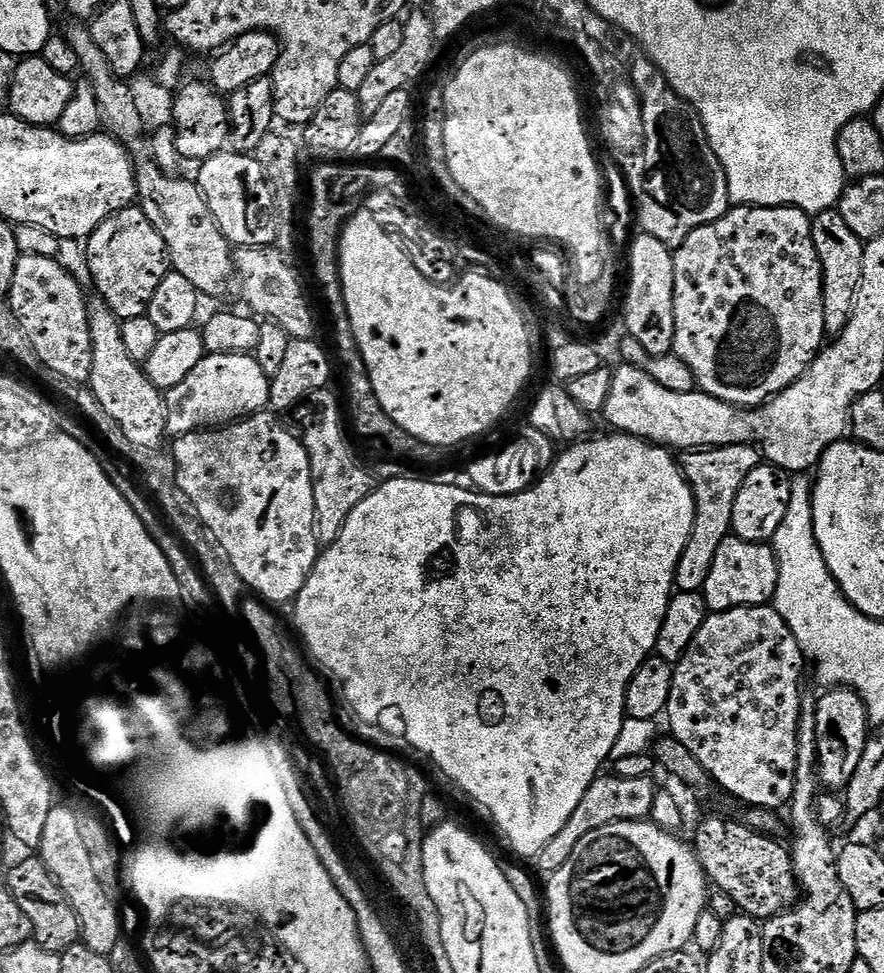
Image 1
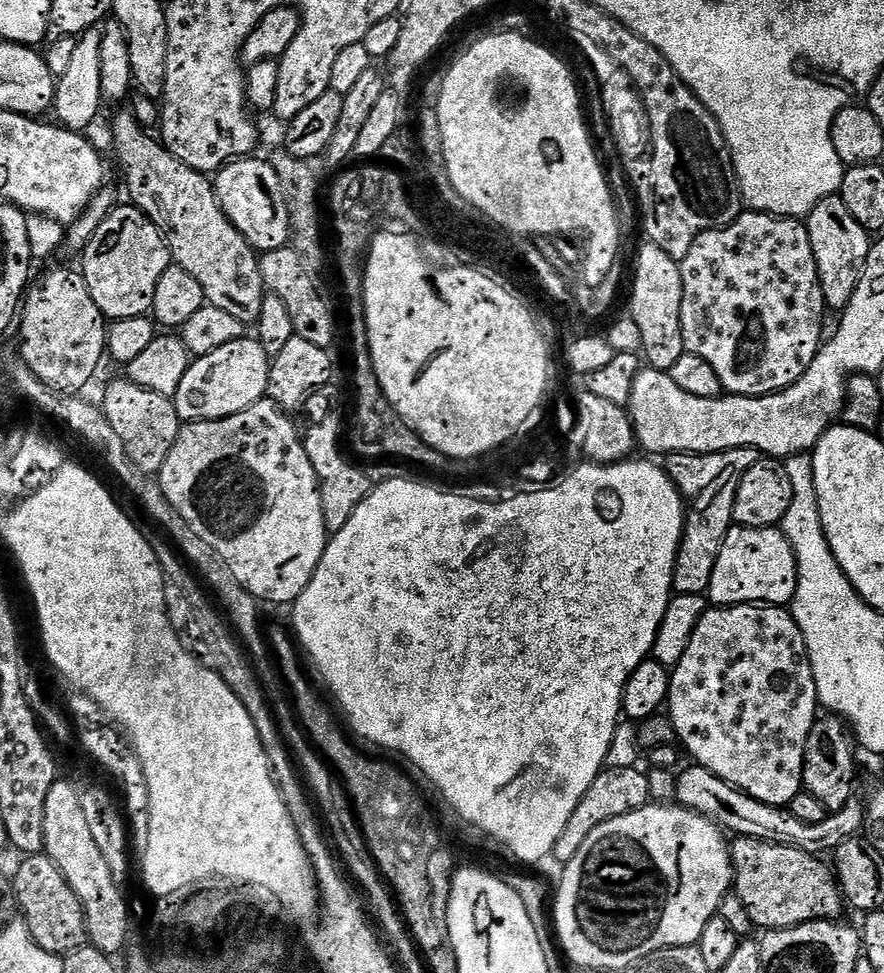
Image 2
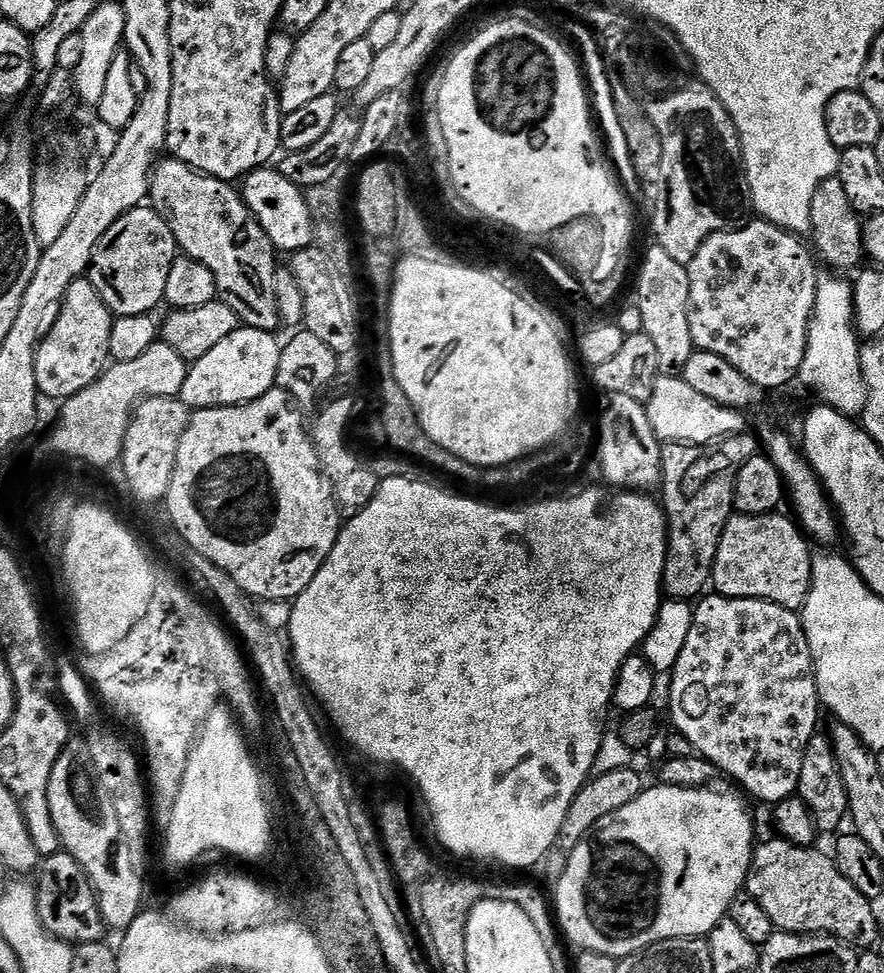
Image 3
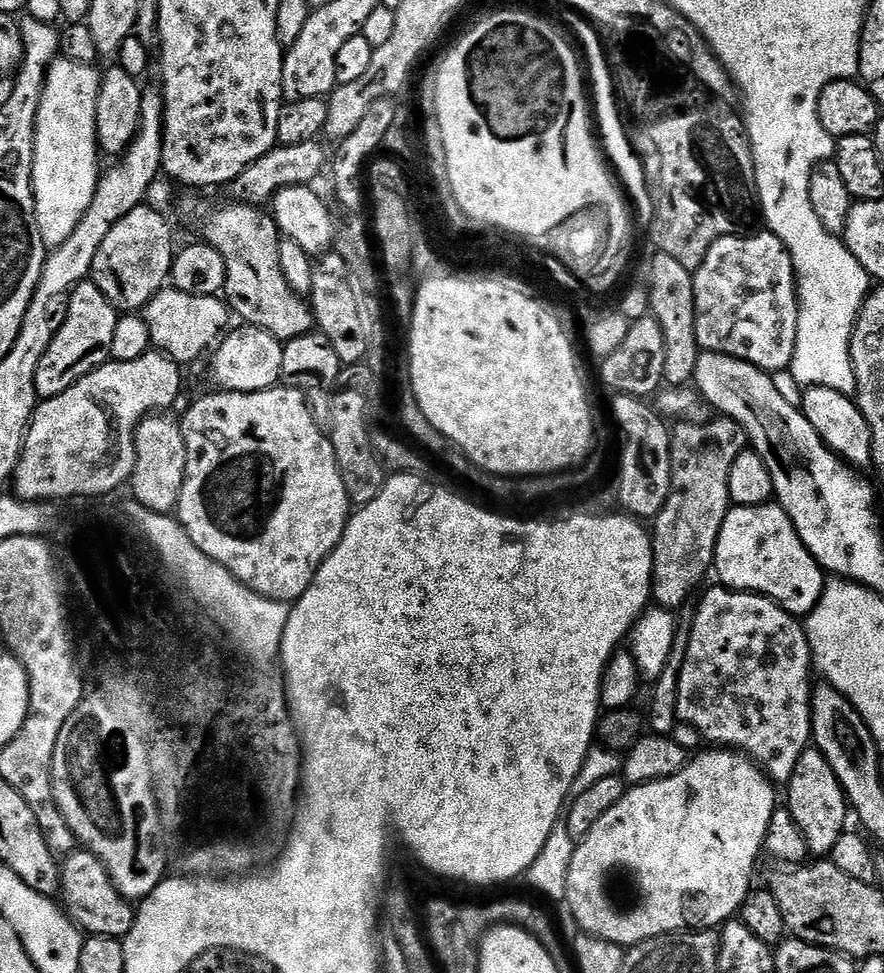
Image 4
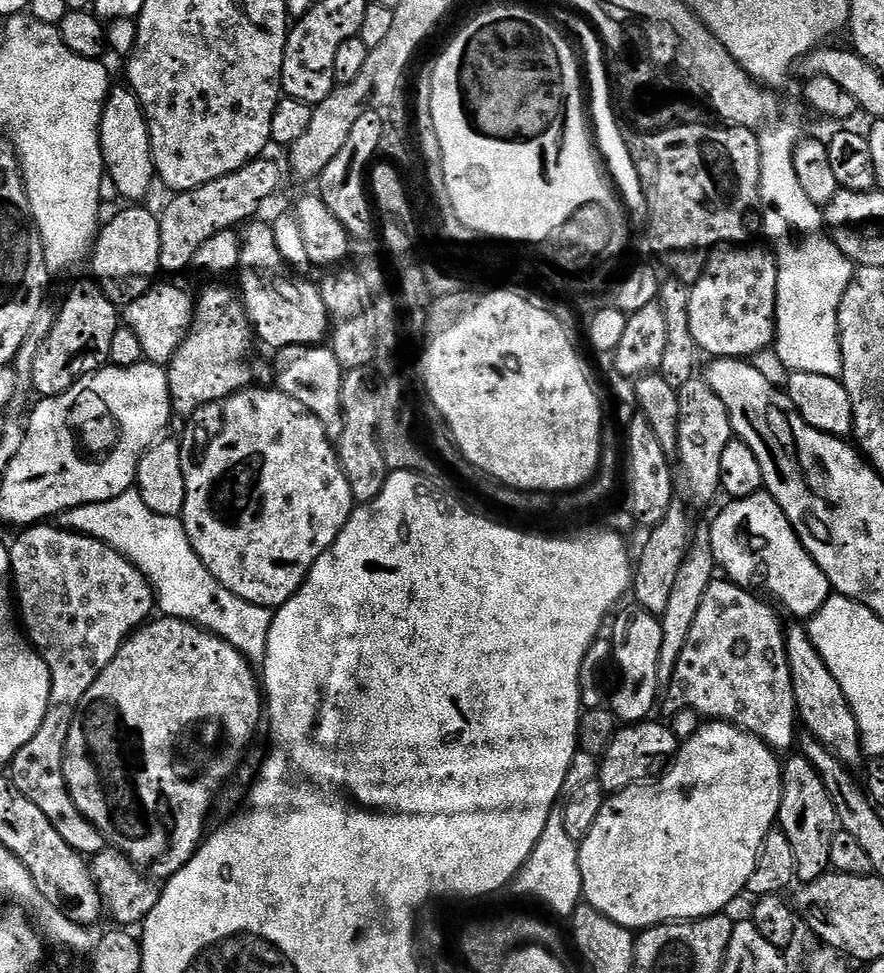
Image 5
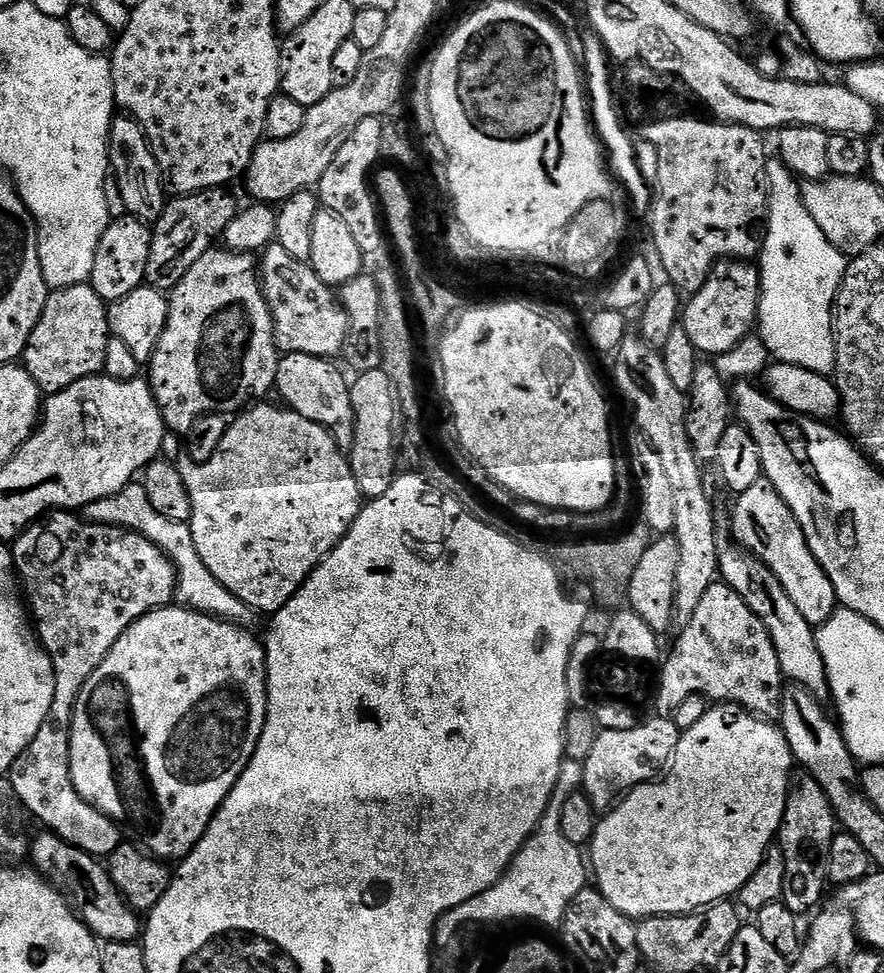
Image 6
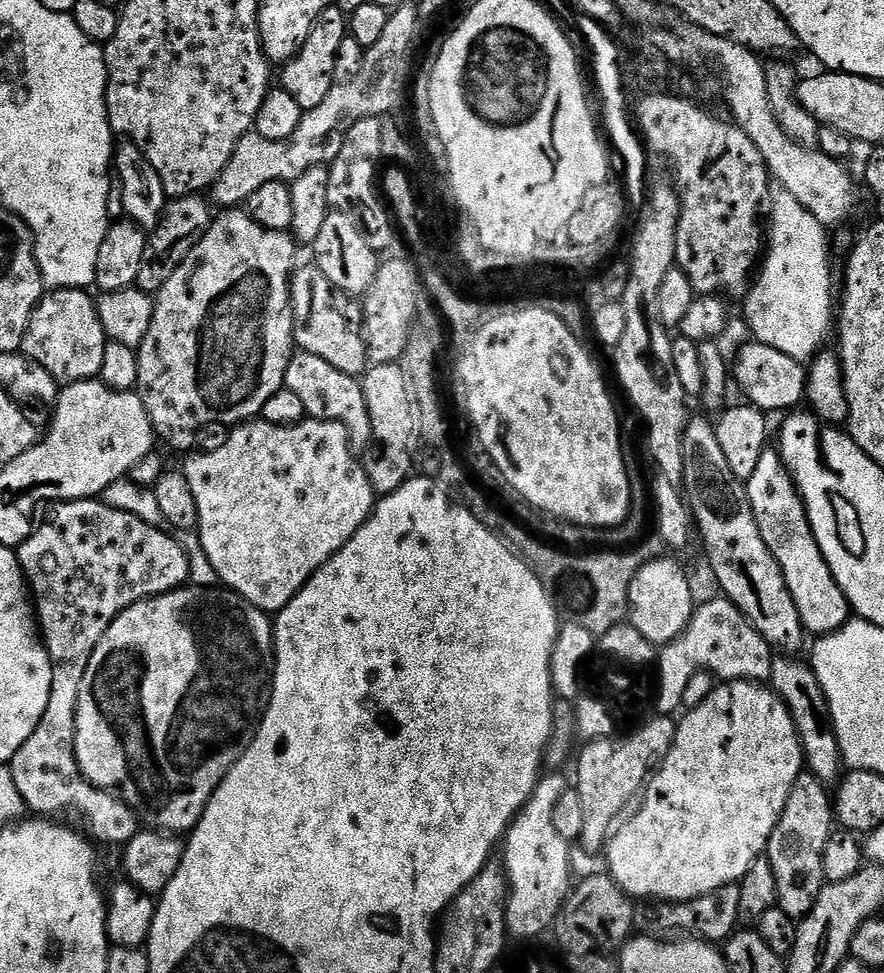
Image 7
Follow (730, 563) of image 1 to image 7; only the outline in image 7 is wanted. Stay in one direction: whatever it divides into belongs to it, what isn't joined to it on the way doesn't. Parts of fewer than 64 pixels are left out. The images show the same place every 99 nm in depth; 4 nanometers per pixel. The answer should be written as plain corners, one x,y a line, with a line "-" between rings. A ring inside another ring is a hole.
765,450
762,458
758,458
754,474
750,474
746,481
746,487
762,542
766,542
770,554
774,554
782,570
790,598
794,598
794,606
798,606
805,633
812,635
813,632
813,637
819,638
838,631
850,619
848,599
846,594
842,594
826,558
820,552
804,500
796,490
792,475
784,467
779,451

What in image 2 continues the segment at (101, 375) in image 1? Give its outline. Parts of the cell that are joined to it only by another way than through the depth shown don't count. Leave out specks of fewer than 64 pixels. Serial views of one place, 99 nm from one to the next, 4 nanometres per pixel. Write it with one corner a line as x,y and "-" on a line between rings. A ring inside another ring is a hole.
121,378
112,380
104,392
102,407
110,426
118,438
122,438
122,446
126,446
126,454
130,454
130,462
138,466
138,470
158,474
162,470
162,462
166,462
170,454
170,446
178,438
182,421
176,409
175,399
158,394
154,390
146,390
133,380

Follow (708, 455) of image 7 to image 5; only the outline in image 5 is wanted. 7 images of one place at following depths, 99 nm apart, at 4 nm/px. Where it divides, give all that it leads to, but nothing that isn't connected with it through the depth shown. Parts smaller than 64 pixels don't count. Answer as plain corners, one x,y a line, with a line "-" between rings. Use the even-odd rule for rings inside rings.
789,627
784,633
786,638
786,654
790,662
790,674
794,682
794,698
796,699
796,714
801,725
806,727
807,735
812,736
830,754
834,754
849,766
856,766
865,759
866,753
860,745
860,731
858,722
854,718
854,710
842,694
842,686
838,686
838,678
830,674
826,662
822,662
822,654
814,646
807,627
-
861,759
861,760
860,760
-
860,760
860,761
859,761

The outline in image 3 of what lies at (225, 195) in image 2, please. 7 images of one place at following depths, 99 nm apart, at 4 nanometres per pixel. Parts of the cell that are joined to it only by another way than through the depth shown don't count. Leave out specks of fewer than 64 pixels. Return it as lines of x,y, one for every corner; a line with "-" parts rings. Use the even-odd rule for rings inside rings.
275,167
256,168
243,177
242,195
262,230
266,230
273,248
281,253
291,254
303,248
313,247
312,215
304,192

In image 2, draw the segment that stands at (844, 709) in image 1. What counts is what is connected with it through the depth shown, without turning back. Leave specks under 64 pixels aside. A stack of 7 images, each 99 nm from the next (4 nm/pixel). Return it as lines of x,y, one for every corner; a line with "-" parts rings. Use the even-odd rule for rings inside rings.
835,714
821,715
810,730
810,738
806,738
803,791
818,798
818,802
822,802
829,813
842,810
842,806
854,798
855,792
852,791
856,788
856,752
858,745
852,729

